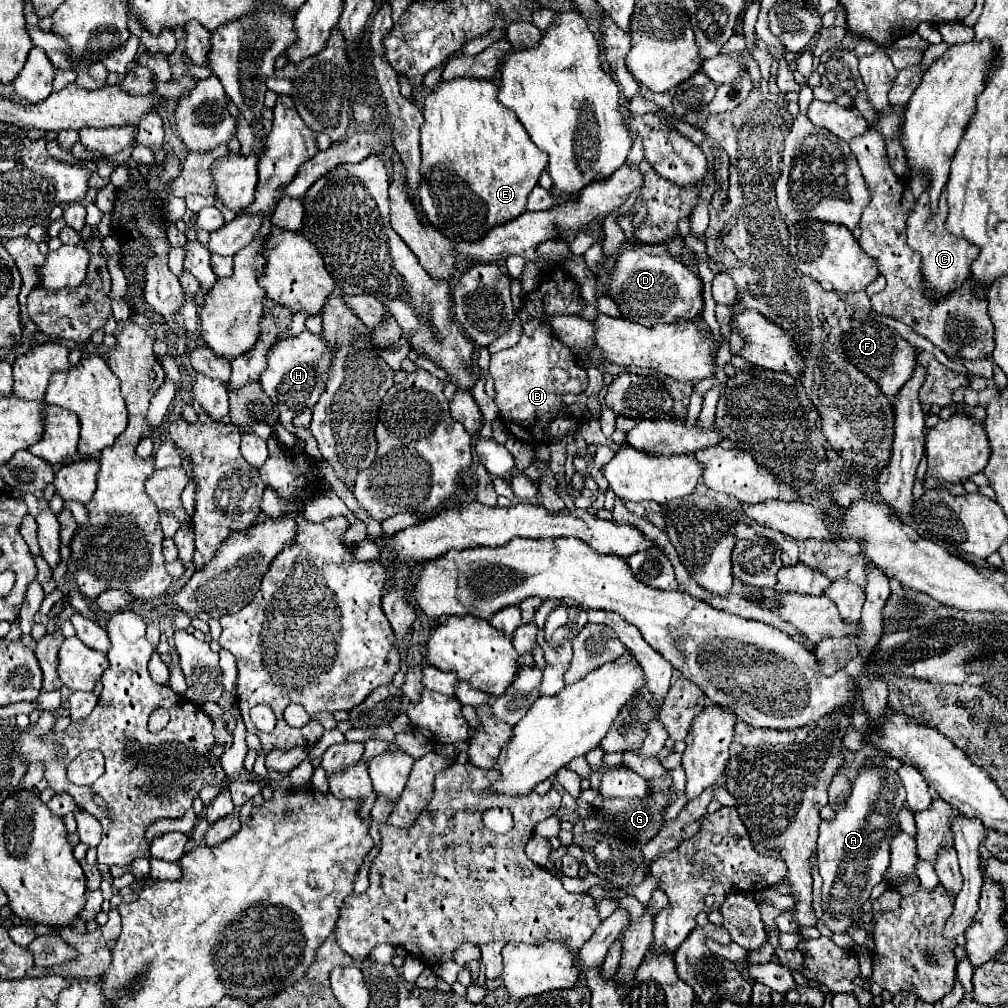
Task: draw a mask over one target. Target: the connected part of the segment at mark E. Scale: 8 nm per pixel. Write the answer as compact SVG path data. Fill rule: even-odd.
M454 77L450 81L440 81L424 99L424 123L420 127L422 181L418 197L430 223L450 241L482 239L490 227L522 215L526 211L528 193L536 187L540 173L548 165L548 155L532 143L522 123L496 99L496 95L498 87L488 79Z

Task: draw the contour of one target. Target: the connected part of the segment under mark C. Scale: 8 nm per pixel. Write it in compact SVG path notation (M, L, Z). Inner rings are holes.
M924 191L912 215L908 217L908 245L922 253L922 273L924 273L924 287L932 291L934 297L944 297L956 287L960 287L970 277L970 265L978 257L978 247L968 243L962 237L954 237L946 231L946 217L948 217L948 205L944 197L938 203L938 211L930 211L930 195Z

